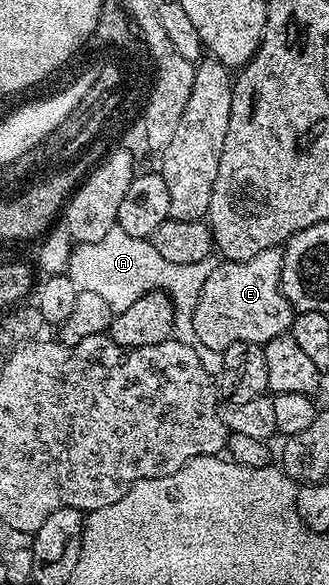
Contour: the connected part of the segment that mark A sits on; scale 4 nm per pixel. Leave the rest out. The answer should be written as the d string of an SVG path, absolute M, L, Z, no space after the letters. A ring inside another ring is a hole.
M114 227L107 231L107 235L103 235L103 239L95 239L95 243L77 243L72 246L67 276L71 283L75 283L78 291L91 291L101 296L106 303L111 303L114 313L127 311L135 299L156 289L166 293L173 301L173 332L176 340L191 346L195 355L199 355L199 363L203 363L203 371L217 379L223 371L221 350L203 347L193 326L195 307L199 303L203 283L207 283L207 275L211 275L213 267L212 260L170 263L163 259L163 255L159 255L159 251L155 251L146 238L127 235L127 231Z

